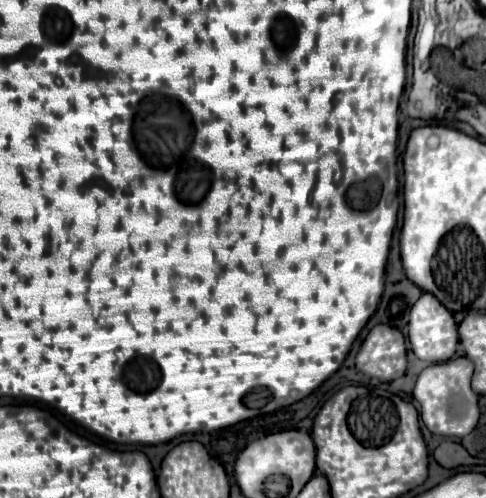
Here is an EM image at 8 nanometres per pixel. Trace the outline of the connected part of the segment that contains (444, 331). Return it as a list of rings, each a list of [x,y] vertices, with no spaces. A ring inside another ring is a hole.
[[[422,292],[422,296],[414,302],[410,308],[410,322],[408,322],[408,338],[412,344],[414,354],[420,360],[428,362],[446,362],[454,356],[456,346],[458,346],[458,330],[456,330],[456,320],[454,316],[444,308],[444,304],[428,292]]]

